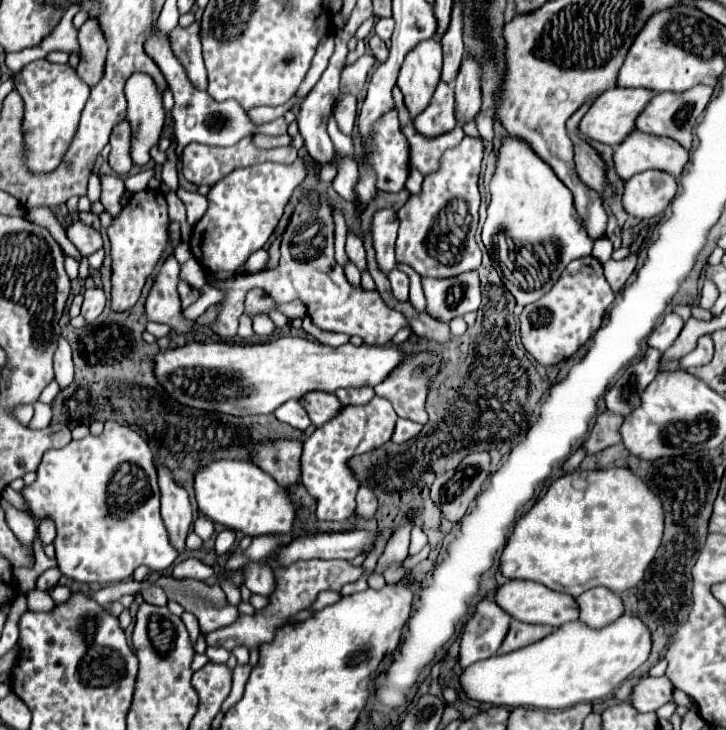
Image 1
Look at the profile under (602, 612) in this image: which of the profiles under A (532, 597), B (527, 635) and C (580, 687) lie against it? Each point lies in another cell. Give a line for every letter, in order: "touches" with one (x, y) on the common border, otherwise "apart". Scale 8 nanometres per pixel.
A: touches (577, 607)
B: apart
C: touches (602, 626)

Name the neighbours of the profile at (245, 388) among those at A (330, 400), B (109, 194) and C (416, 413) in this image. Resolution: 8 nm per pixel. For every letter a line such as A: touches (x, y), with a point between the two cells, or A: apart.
A: touches (316, 390)
B: apart
C: touches (395, 370)

